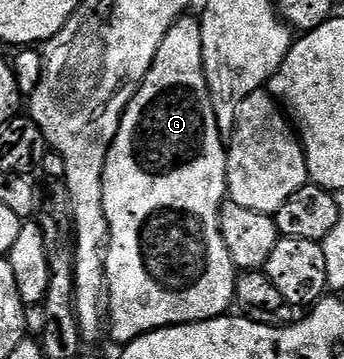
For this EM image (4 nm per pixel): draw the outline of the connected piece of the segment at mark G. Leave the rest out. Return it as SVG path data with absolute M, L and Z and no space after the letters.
M195 16L179 17L166 31L158 55L120 120L102 179L108 243L104 274L108 284L106 329L119 343L171 325L225 316L236 300L238 270L220 230L220 209L228 197L228 150L214 115L202 63L202 31Z

